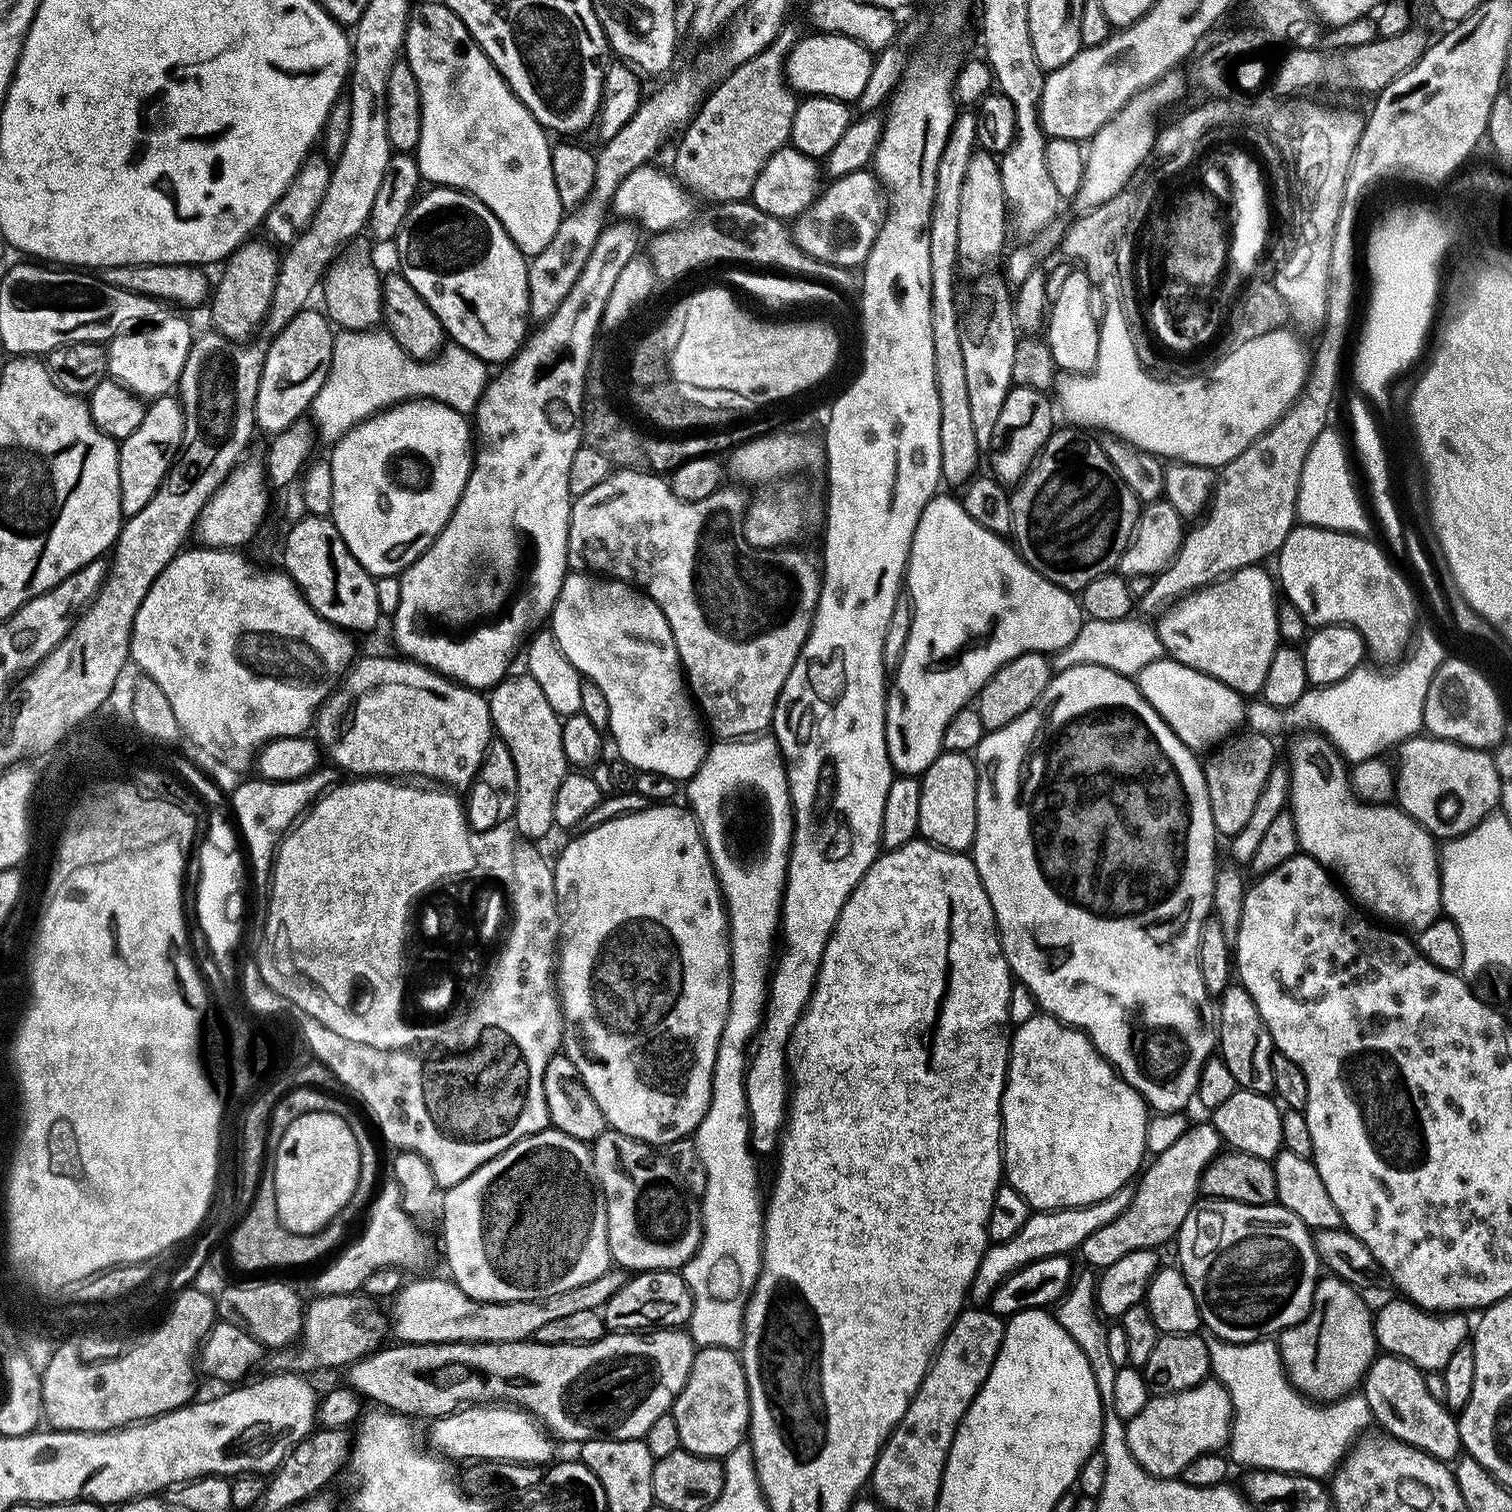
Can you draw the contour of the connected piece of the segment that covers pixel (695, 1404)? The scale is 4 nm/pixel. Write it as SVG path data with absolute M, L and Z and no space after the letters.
M700 1348L692 1357L690 1374L670 1411L674 1422L678 1422L678 1438L683 1451L713 1458L729 1456L738 1445L745 1443L748 1426L748 1387L739 1355L731 1348Z

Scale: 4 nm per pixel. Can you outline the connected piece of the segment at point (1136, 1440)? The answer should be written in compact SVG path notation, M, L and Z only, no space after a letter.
M1215 1378L1203 1380L1201 1384L1185 1392L1175 1392L1169 1396L1153 1395L1126 1424L1126 1442L1130 1446L1130 1454L1134 1454L1134 1458L1151 1476L1165 1478L1179 1477L1186 1466L1194 1462L1194 1458L1223 1449L1223 1444L1225 1447L1229 1443L1231 1435L1232 1399L1223 1384Z

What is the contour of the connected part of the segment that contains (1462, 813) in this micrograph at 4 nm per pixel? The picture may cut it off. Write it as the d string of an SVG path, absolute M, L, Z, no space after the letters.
M1417 734L1399 745L1394 775L1395 803L1412 816L1433 837L1464 836L1497 811L1500 803L1500 775L1492 761L1493 753L1467 748L1449 740Z

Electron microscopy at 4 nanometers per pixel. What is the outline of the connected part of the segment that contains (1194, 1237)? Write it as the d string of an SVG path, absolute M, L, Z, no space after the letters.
M1201 1199L1190 1210L1190 1214L1186 1214L1186 1222L1182 1222L1180 1231L1174 1237L1176 1256L1180 1259L1178 1267L1181 1274L1186 1278L1186 1282L1196 1299L1196 1305L1200 1311L1201 1325L1205 1329L1208 1327L1207 1331L1211 1335L1223 1340L1229 1340L1235 1344L1249 1344L1255 1340L1275 1337L1283 1332L1285 1328L1302 1322L1310 1314L1312 1303L1314 1302L1314 1290L1322 1276L1322 1265L1315 1250L1313 1237L1313 1233L1302 1222L1302 1218L1298 1218L1298 1214L1290 1214L1290 1210L1286 1210L1278 1202L1275 1204L1243 1204L1233 1200Z

